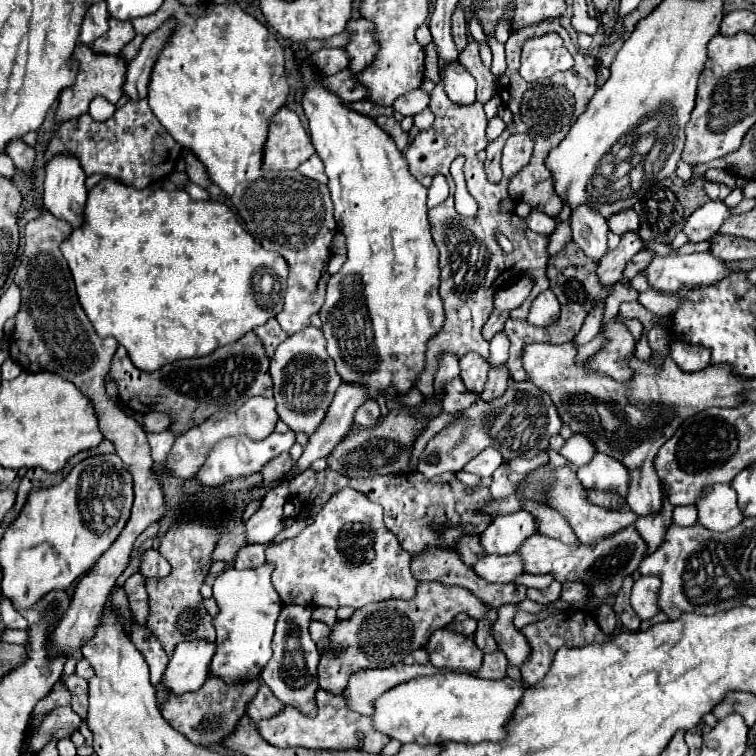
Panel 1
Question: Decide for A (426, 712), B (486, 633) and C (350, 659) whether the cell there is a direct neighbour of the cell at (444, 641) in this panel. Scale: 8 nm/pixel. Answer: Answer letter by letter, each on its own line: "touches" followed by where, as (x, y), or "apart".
A: touches (460, 670)
B: touches (476, 645)
C: touches (433, 633)

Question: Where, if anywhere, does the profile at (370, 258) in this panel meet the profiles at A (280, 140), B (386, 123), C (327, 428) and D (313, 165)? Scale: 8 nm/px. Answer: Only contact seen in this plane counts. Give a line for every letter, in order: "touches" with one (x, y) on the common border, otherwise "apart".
A: touches (312, 143)
B: touches (388, 135)
C: touches (356, 385)
D: touches (323, 165)

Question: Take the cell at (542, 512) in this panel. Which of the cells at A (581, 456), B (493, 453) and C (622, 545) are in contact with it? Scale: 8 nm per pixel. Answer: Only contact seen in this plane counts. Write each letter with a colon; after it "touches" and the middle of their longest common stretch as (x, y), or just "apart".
A: apart
B: apart
C: touches (559, 539)

